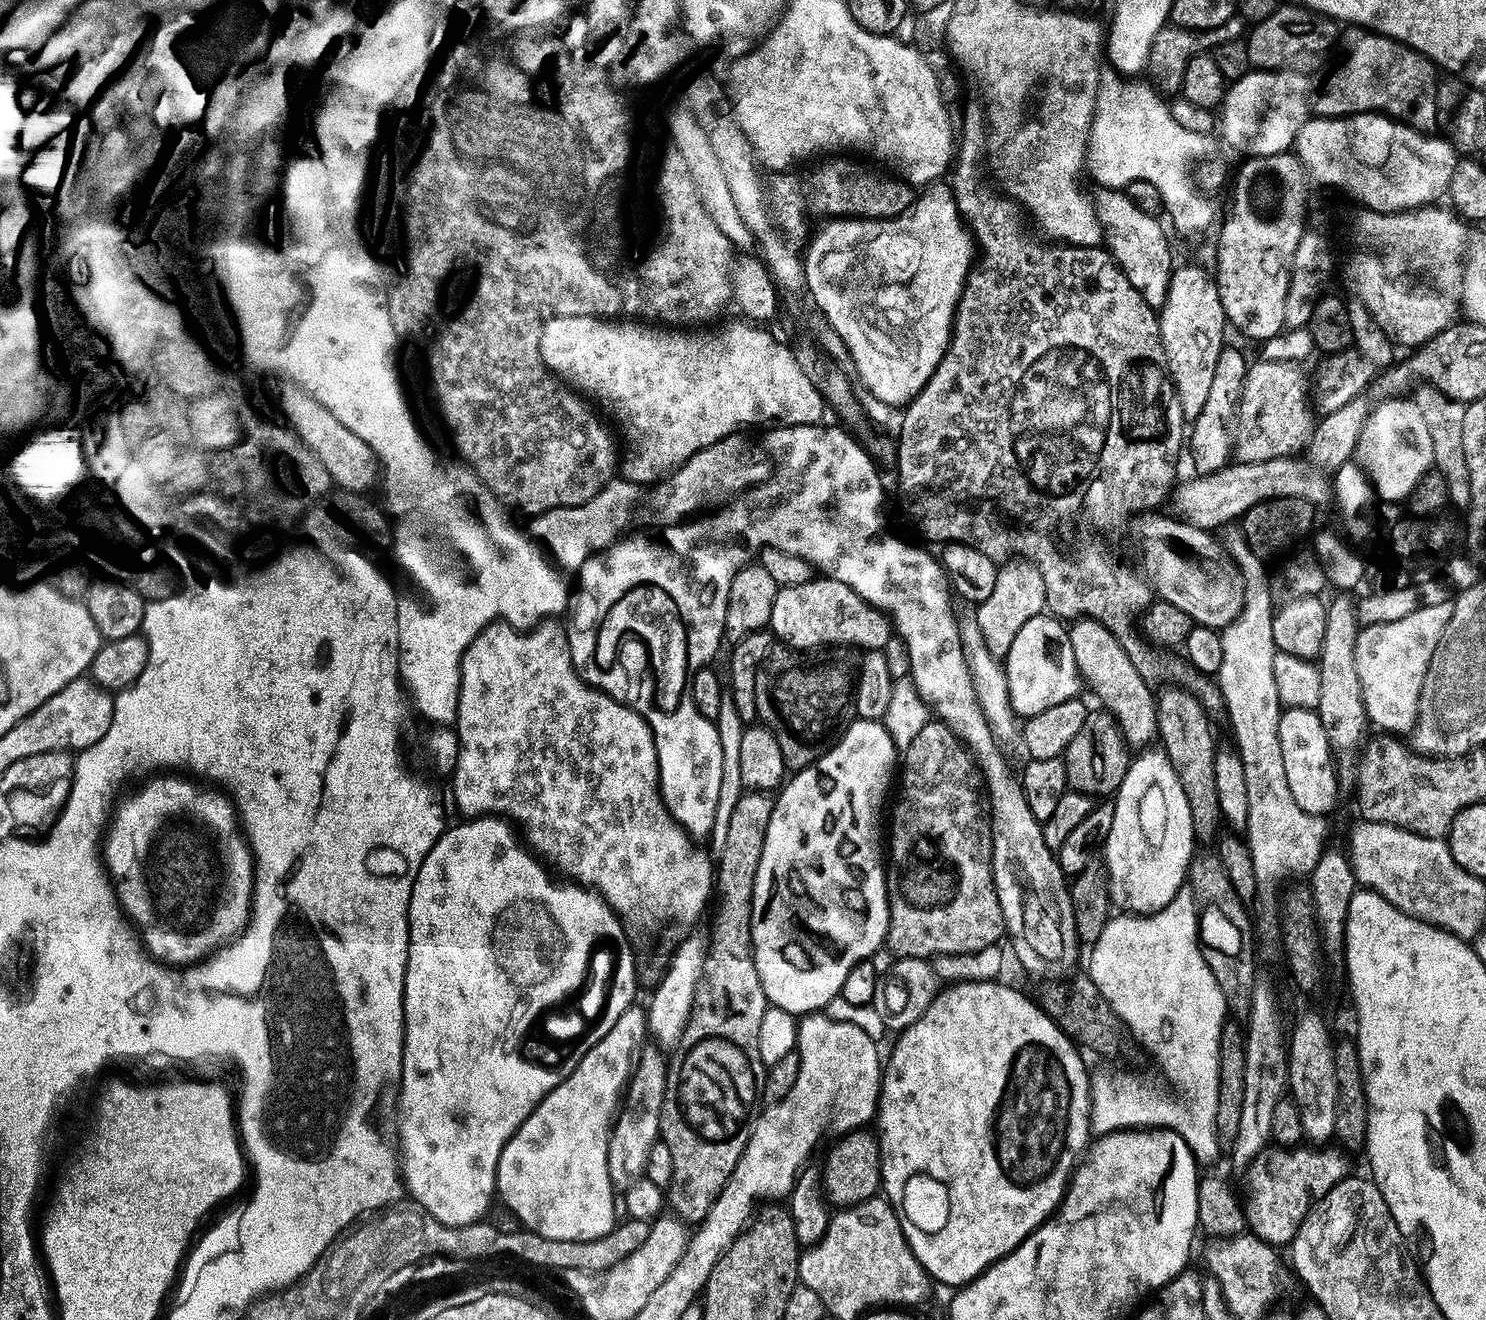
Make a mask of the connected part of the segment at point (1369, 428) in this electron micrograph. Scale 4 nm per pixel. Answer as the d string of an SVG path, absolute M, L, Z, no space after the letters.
M1385 399L1371 409L1358 442L1355 459L1364 469L1381 501L1399 505L1415 493L1428 473L1433 471L1435 454L1429 427L1411 399Z

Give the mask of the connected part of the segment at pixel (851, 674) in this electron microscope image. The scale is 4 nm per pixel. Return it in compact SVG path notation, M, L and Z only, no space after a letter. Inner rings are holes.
M776 646L758 670L758 720L778 740L789 773L802 772L811 764L819 762L844 735L850 720L848 712L850 716L854 708L853 696L860 659L850 648L811 648L809 652L803 652L797 648Z

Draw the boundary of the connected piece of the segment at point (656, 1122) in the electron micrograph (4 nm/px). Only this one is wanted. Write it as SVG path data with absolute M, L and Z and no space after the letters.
M645 1049L641 1053L611 1140L609 1168L611 1182L617 1193L627 1193L635 1182L644 1177L653 1147L661 1139L662 1110L668 1104L669 1071L667 1063L662 1063L656 1051Z

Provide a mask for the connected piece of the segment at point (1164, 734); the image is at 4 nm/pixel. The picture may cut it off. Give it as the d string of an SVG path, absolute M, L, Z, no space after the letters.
M1183 687L1168 688L1159 693L1156 700L1158 740L1162 750L1170 758L1174 770L1186 792L1186 802L1190 802L1191 817L1194 820L1194 834L1199 845L1213 845L1219 837L1219 826L1223 817L1218 800L1218 785L1215 778L1215 762L1218 755L1216 742L1212 738L1212 724L1204 713L1199 699Z

